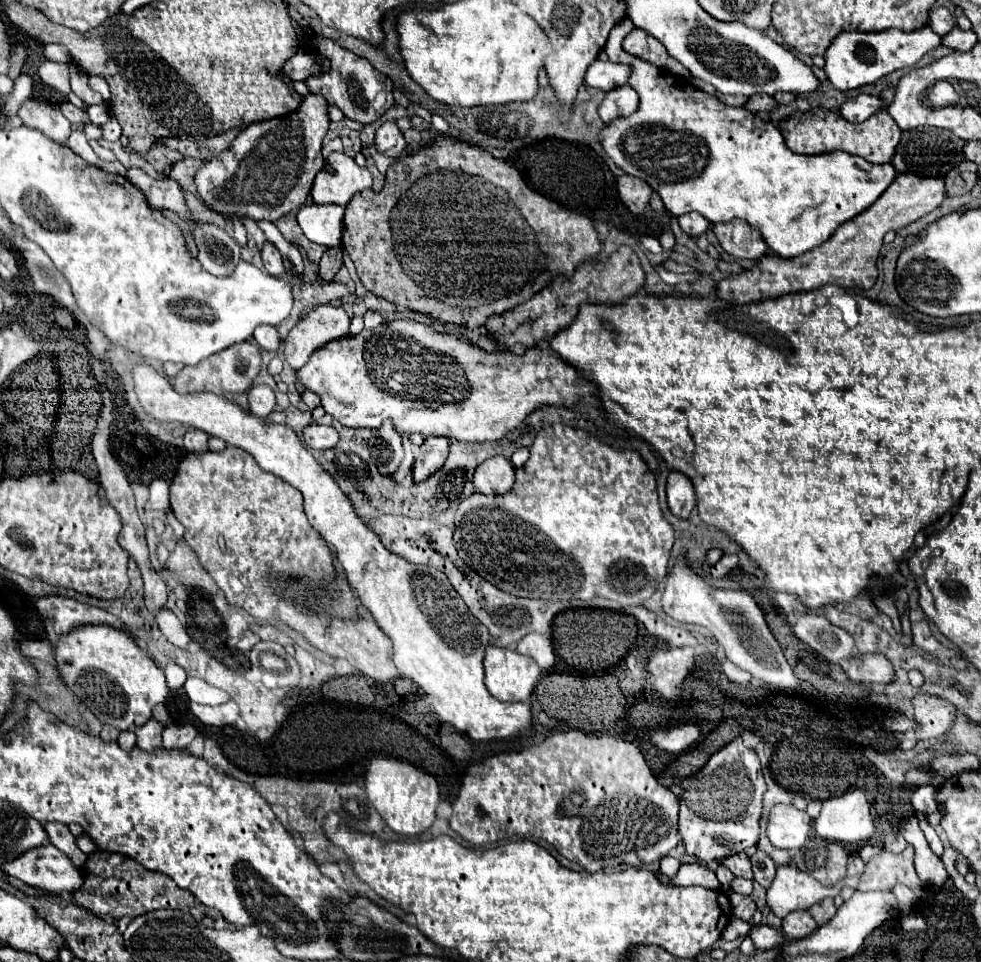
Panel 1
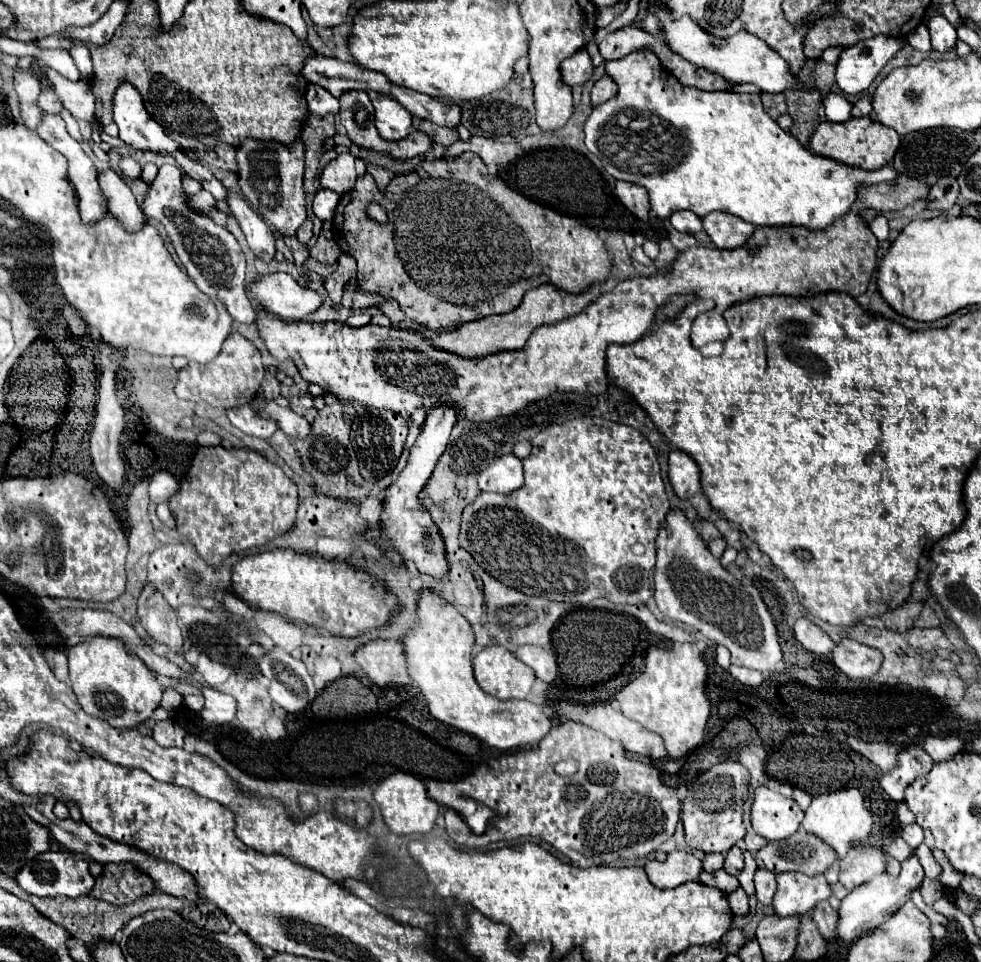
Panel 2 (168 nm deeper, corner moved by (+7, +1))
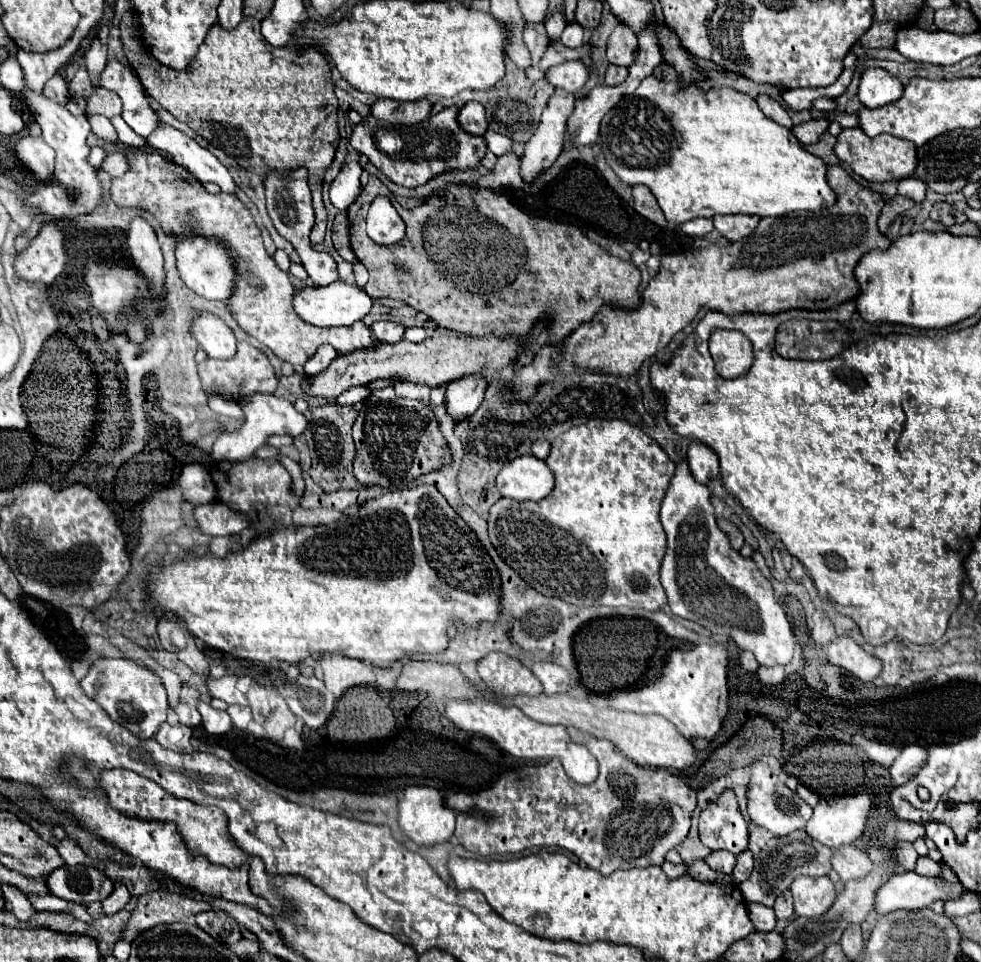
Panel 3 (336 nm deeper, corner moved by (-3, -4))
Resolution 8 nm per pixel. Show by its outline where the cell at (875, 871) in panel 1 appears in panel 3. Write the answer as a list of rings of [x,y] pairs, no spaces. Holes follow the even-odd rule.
[[[846,845],[846,847],[840,847],[834,851],[832,867],[840,875],[840,879],[844,883],[848,883],[850,879],[866,877],[870,873],[870,869],[874,867],[874,863],[870,861],[866,851],[858,849],[854,845]]]

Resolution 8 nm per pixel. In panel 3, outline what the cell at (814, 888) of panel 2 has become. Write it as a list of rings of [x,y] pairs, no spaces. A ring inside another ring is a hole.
[[[798,877],[792,883],[790,891],[794,897],[794,911],[802,917],[820,917],[832,907],[836,899],[834,883],[830,877]]]

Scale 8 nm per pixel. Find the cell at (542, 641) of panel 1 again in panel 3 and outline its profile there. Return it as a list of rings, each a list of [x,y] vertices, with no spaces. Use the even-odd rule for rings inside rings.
[[[540,661],[532,665],[532,673],[540,679],[540,683],[544,685],[544,693],[552,695],[552,693],[564,693],[568,691],[570,685],[570,673],[556,665],[556,663],[548,663],[548,661]]]

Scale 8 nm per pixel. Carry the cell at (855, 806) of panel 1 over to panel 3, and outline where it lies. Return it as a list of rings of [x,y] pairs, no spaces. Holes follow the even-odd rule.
[[[866,793],[860,795],[832,795],[832,797],[820,797],[818,805],[814,807],[814,815],[806,825],[806,833],[814,839],[820,841],[826,847],[840,849],[842,845],[852,845],[856,843],[866,829],[868,815],[870,815],[870,799]]]

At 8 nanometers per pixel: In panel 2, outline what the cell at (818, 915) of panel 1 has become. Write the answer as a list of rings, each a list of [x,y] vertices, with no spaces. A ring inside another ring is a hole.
[[[820,902],[820,904],[812,910],[812,920],[816,922],[820,934],[822,934],[826,940],[834,940],[834,938],[836,938],[838,910],[834,910],[828,902]]]

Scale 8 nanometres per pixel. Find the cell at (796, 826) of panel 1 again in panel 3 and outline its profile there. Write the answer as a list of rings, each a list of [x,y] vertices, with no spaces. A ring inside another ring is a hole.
[[[764,763],[752,765],[752,777],[748,785],[748,815],[750,819],[764,827],[774,837],[786,837],[798,829],[806,827],[806,821],[810,821],[812,807],[806,805],[794,791],[790,791]]]

